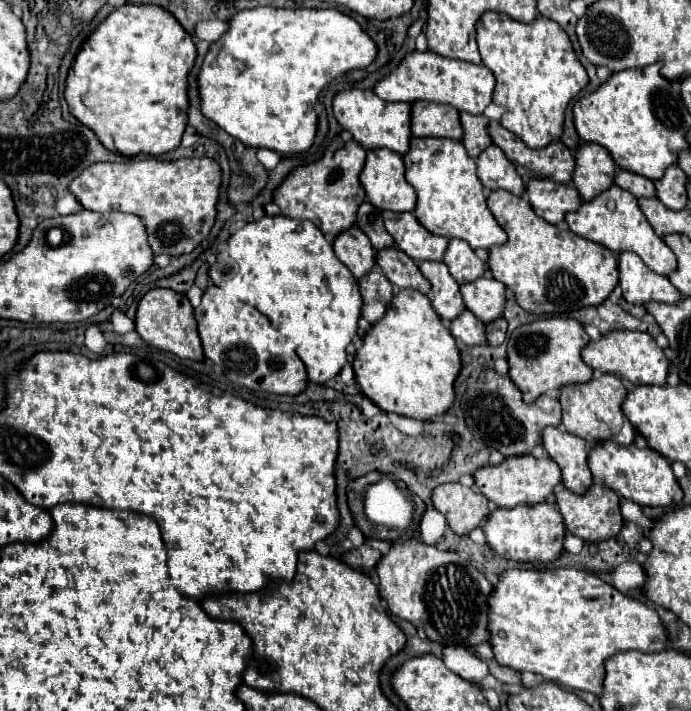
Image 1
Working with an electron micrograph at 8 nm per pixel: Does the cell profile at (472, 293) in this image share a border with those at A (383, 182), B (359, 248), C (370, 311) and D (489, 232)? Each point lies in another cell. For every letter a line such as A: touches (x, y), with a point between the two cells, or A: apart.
A: apart
B: apart
C: apart
D: apart

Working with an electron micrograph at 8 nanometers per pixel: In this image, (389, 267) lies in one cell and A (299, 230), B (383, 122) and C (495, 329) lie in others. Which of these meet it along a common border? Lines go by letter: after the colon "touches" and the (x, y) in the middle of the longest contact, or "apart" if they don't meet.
A: apart
B: apart
C: apart

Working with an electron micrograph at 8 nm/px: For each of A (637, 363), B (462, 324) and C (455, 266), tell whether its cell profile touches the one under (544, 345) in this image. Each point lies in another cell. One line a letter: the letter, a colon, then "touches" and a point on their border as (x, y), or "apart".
A: touches (584, 361)
B: apart
C: apart

